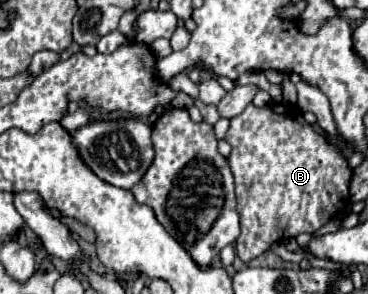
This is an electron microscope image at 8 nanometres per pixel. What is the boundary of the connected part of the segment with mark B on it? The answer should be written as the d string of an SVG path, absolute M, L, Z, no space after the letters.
M249 104L239 116L229 120L225 140L233 152L229 156L229 168L235 176L237 212L241 218L241 234L237 238L237 254L243 262L249 262L271 248L273 242L285 242L301 232L313 234L333 216L337 216L349 204L351 168L339 146L327 136L319 134L293 104L267 104L257 108Z

